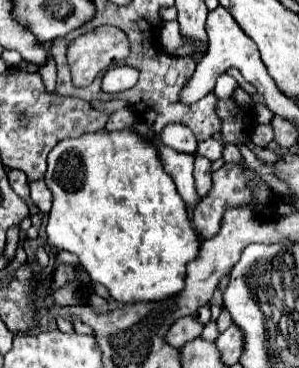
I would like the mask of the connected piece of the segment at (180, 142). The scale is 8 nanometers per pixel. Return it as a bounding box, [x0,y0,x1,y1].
[159,122,197,154]

